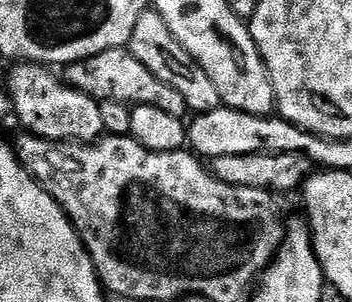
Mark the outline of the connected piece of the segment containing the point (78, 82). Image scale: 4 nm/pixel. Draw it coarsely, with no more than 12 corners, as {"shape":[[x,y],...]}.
{"shape":[[128,47],[70,63],[63,78],[98,101],[180,119],[187,101]]}

